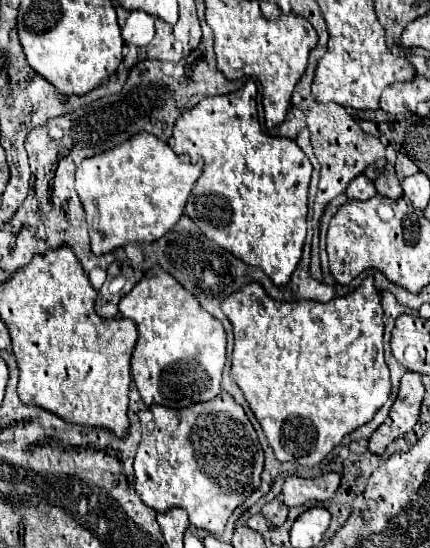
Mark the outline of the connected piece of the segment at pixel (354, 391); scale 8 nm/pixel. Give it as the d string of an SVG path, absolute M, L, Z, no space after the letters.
M372 276L352 294L330 302L280 302L268 296L258 282L250 282L222 302L222 312L234 326L230 376L242 388L280 462L298 462L302 466L320 464L346 434L370 422L388 400L390 372L382 350L384 310Z

